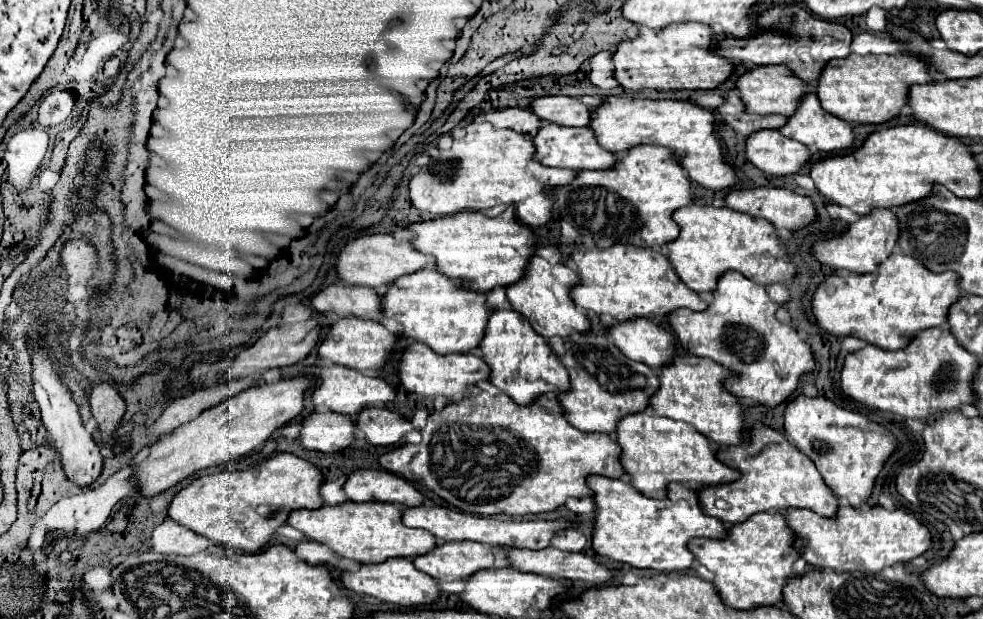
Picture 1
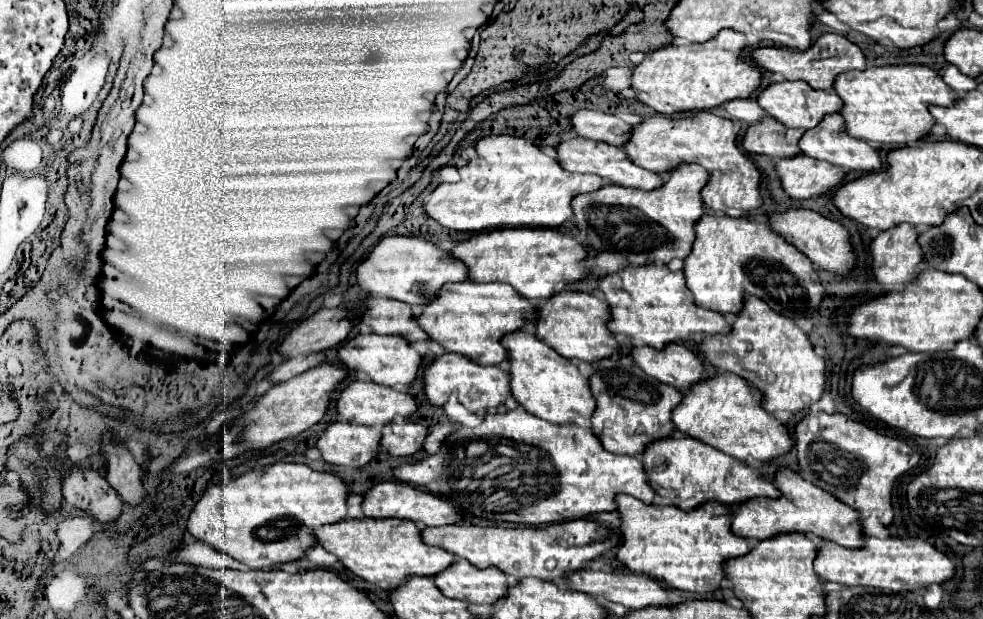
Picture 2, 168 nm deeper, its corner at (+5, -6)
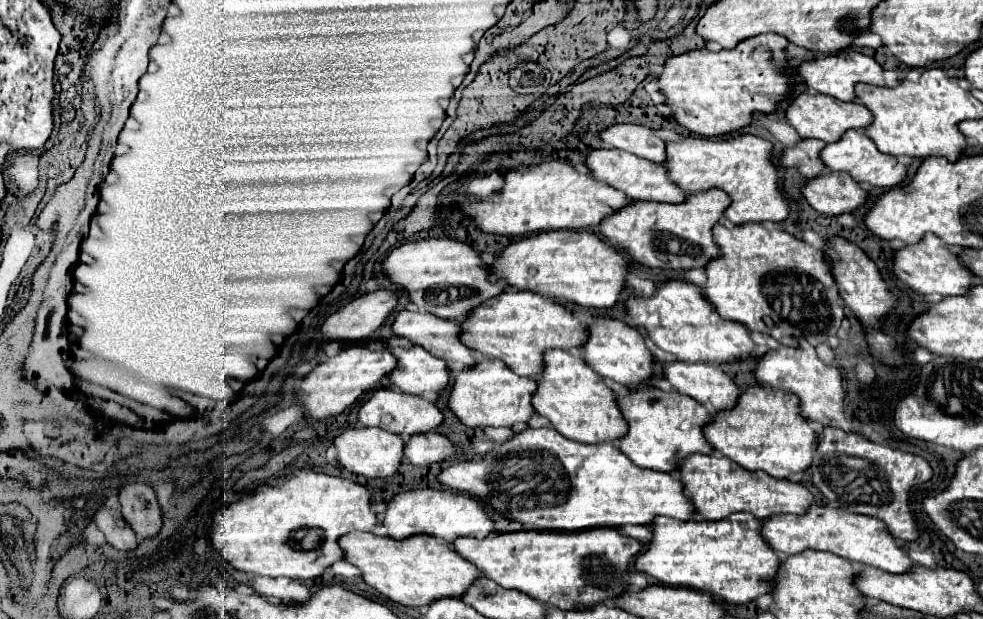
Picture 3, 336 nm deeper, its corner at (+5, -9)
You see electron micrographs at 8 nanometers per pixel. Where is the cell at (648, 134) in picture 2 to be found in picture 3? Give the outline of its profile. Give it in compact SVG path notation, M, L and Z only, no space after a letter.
M736 133L736 137L716 139L686 137L682 141L668 143L668 161L664 165L672 181L686 193L708 191L714 187L726 191L732 197L732 205L724 217L736 225L762 221L780 223L790 215L790 205L778 187L774 147L766 139L740 133Z

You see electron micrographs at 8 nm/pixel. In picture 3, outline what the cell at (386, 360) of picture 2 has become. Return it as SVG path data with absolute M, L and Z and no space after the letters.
M414 345L412 349L392 347L398 357L398 367L388 375L392 385L402 393L422 395L422 393L440 393L450 383L450 371L444 359L430 355L426 349Z

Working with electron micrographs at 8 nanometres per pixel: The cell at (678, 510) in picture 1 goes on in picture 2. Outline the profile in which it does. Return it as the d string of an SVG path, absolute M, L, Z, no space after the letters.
M618 494L616 504L620 514L618 532L622 536L616 546L618 562L630 572L652 576L664 586L700 594L712 592L724 578L722 562L750 550L750 542L730 530L730 508L720 502L704 502L692 510L680 510Z

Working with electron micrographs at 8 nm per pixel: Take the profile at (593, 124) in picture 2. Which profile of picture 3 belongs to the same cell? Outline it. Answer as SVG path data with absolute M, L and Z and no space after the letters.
M612 125L602 133L602 141L614 149L634 153L654 163L666 161L666 141L648 127Z

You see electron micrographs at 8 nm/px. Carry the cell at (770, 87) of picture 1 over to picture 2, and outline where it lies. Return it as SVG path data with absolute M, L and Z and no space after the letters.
M802 80L772 82L764 90L758 92L756 102L774 120L782 122L788 128L802 128L802 130L808 130L808 128L816 126L816 122L820 122L820 118L824 118L824 114L840 112L840 98L836 98L834 90L816 90L816 88L810 88Z

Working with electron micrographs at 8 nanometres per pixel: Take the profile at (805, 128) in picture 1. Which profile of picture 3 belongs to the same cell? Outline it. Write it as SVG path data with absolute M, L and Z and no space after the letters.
M850 129L848 133L844 133L840 143L826 145L826 149L820 153L820 157L830 171L848 173L858 183L864 181L864 183L870 183L870 185L882 187L882 189L890 189L890 187L900 185L908 175L908 165L904 165L902 161L898 161L892 155L880 153L876 143L872 143L872 139L862 129Z

